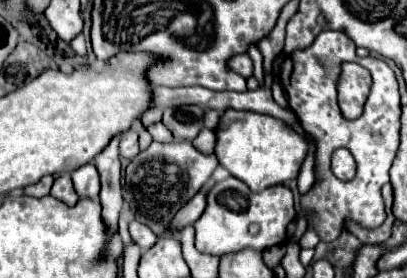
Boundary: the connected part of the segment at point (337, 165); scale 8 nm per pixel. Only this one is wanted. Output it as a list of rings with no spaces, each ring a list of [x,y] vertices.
[[[335,149],[331,155],[331,171],[337,179],[349,181],[355,177],[355,159],[347,149]]]

